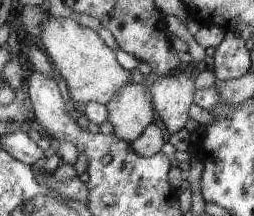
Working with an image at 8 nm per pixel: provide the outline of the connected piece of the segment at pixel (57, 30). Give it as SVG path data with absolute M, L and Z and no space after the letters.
M73 17L47 20L47 23L43 23L40 38L57 73L67 82L70 97L77 107L82 107L89 102L106 105L131 81L131 73L117 63L115 53L99 37L98 32L79 25Z

